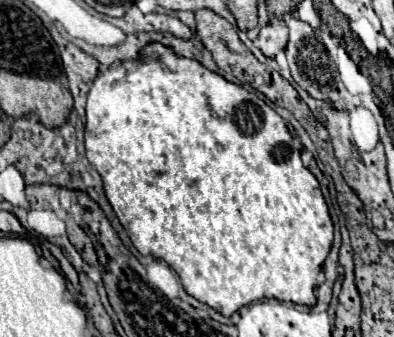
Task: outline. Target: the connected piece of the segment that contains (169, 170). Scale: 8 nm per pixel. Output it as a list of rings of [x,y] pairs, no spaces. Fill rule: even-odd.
[[[150,42],[142,48],[140,56],[142,58],[136,60],[116,62],[108,66],[104,72],[98,72],[87,95],[84,132],[86,156],[102,176],[106,198],[112,204],[120,224],[126,228],[136,250],[166,260],[170,268],[178,274],[184,290],[196,300],[218,310],[222,316],[232,316],[244,304],[262,298],[276,298],[280,302],[294,302],[312,308],[316,304],[314,296],[316,276],[332,246],[332,220],[320,184],[316,176],[302,164],[300,150],[292,144],[284,120],[262,98],[258,98],[256,92],[248,92],[246,88],[228,82],[224,76],[208,70],[194,58],[178,56],[166,44]]]

